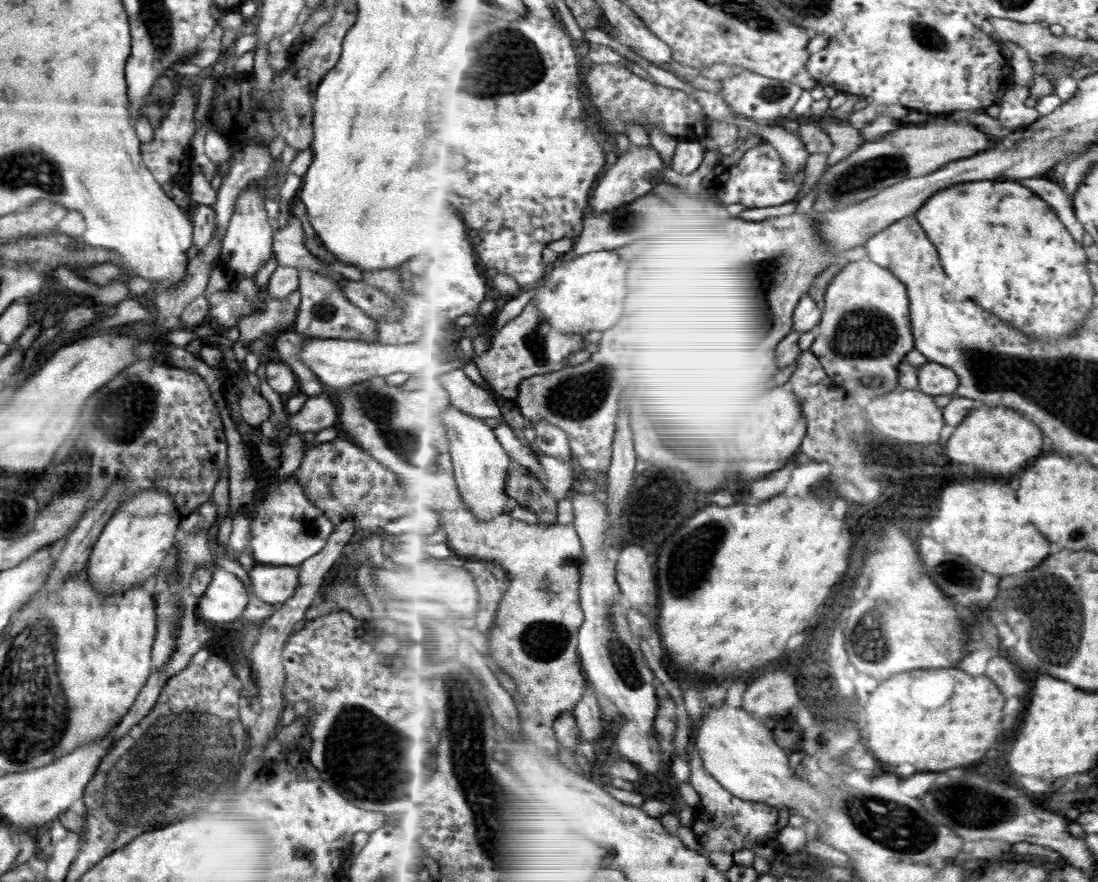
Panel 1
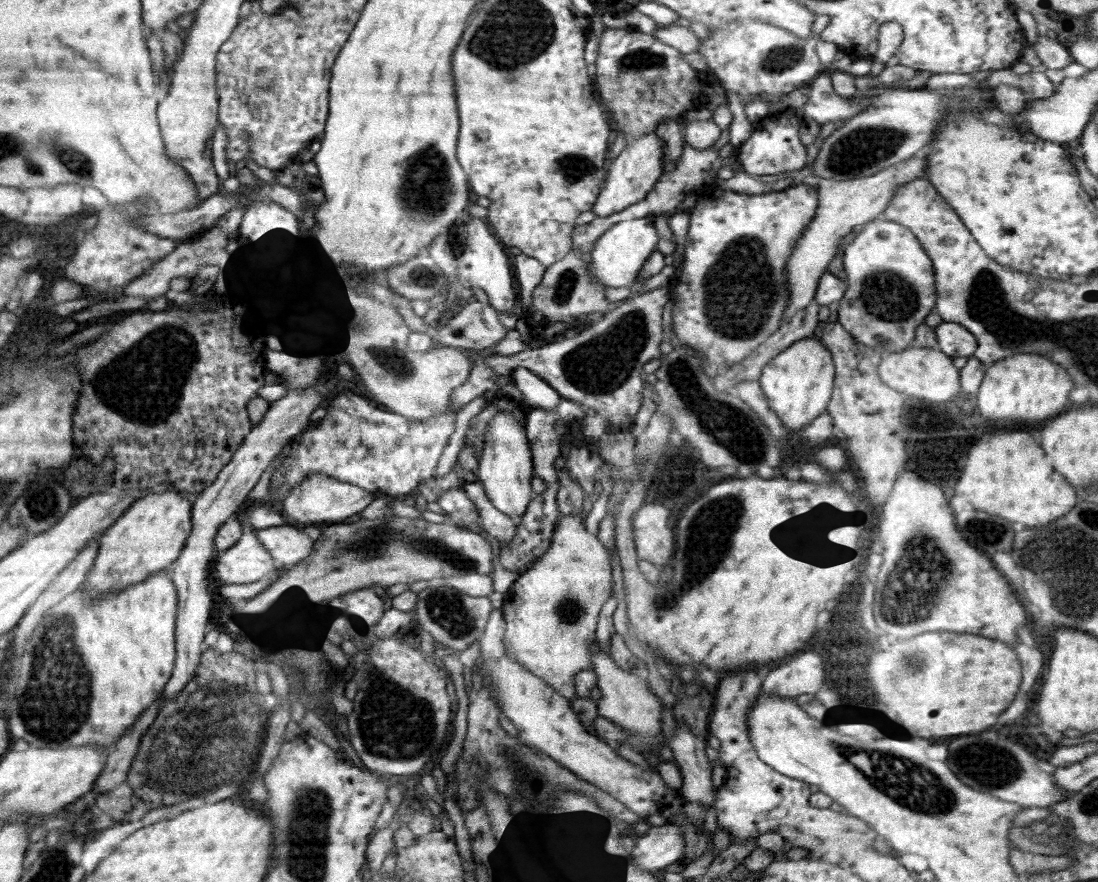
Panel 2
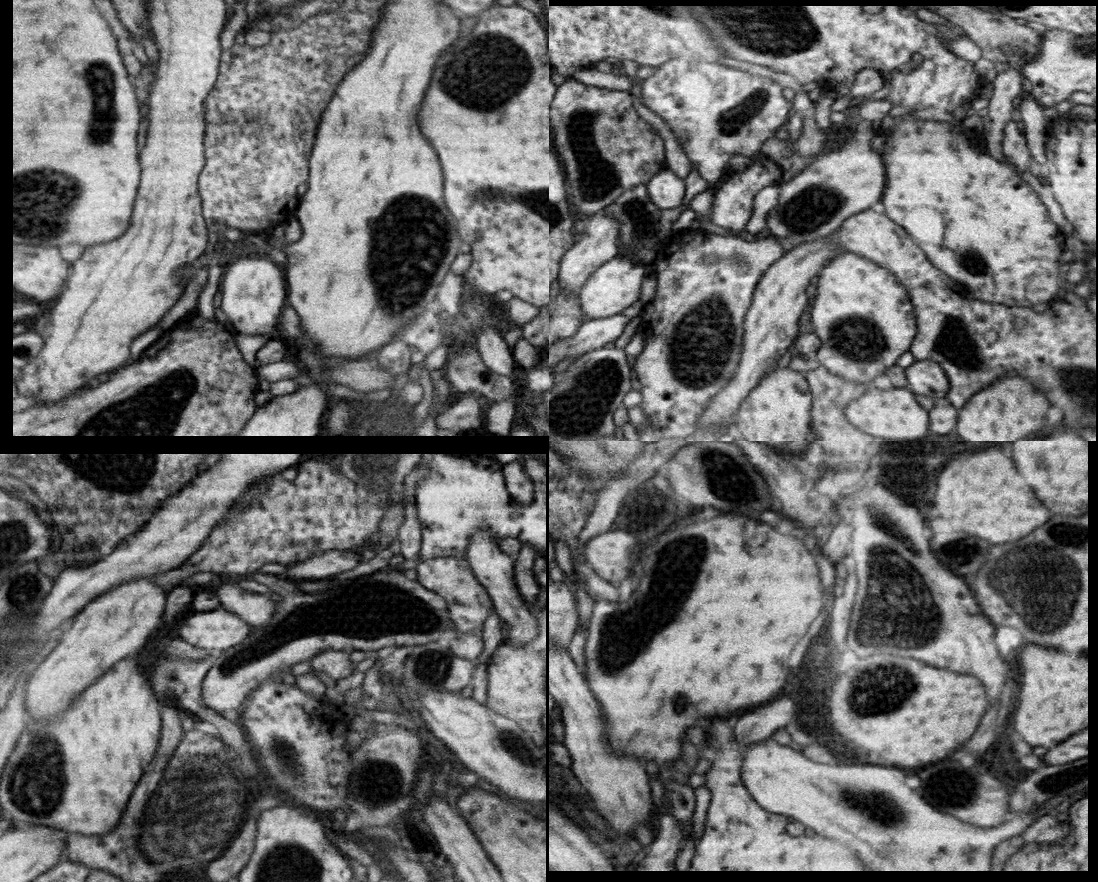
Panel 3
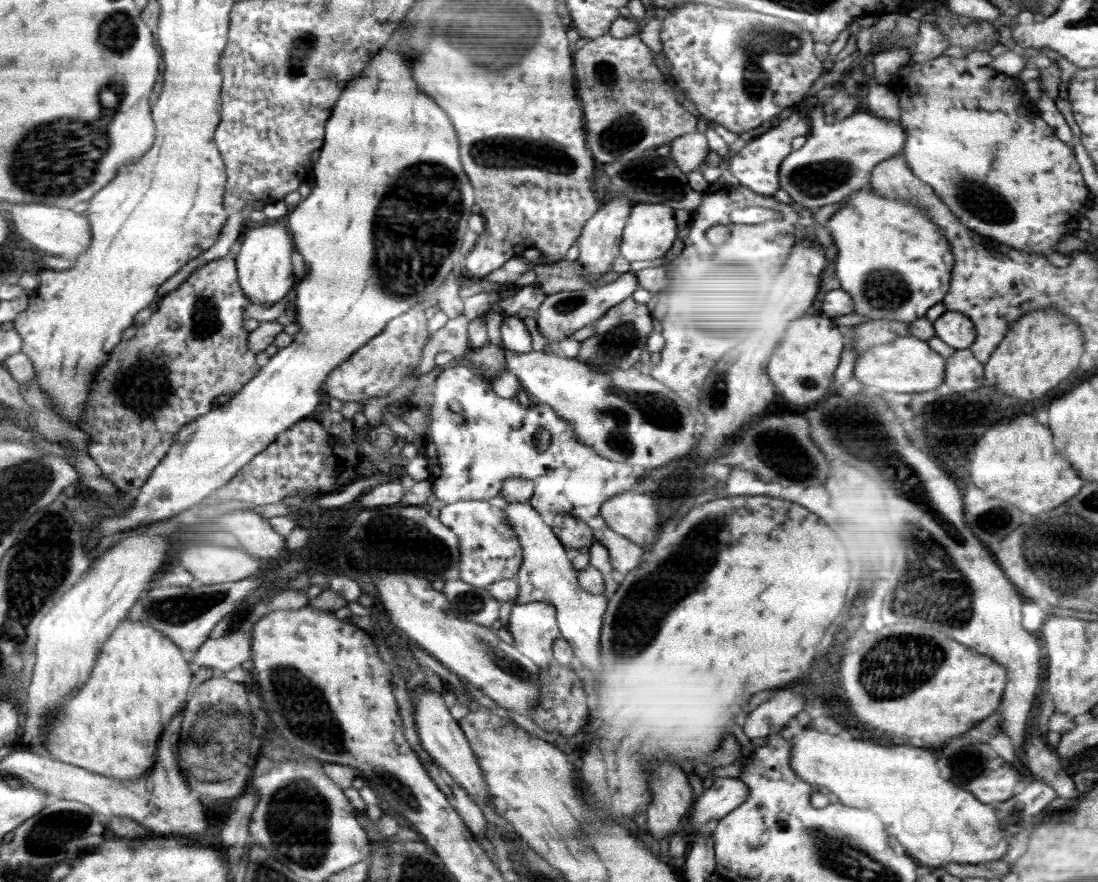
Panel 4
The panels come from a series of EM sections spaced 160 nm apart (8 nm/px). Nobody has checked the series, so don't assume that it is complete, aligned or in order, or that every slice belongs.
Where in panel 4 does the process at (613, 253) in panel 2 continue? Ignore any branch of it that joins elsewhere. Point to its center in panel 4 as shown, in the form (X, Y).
(651, 231)

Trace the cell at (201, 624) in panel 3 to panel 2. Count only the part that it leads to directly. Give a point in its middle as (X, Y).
(248, 561)

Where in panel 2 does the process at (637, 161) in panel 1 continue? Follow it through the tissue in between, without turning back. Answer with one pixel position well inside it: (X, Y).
(634, 174)

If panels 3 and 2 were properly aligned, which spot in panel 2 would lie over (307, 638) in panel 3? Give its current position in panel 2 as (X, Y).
(328, 575)

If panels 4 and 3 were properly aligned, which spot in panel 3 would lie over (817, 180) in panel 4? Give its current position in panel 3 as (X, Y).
(787, 226)

